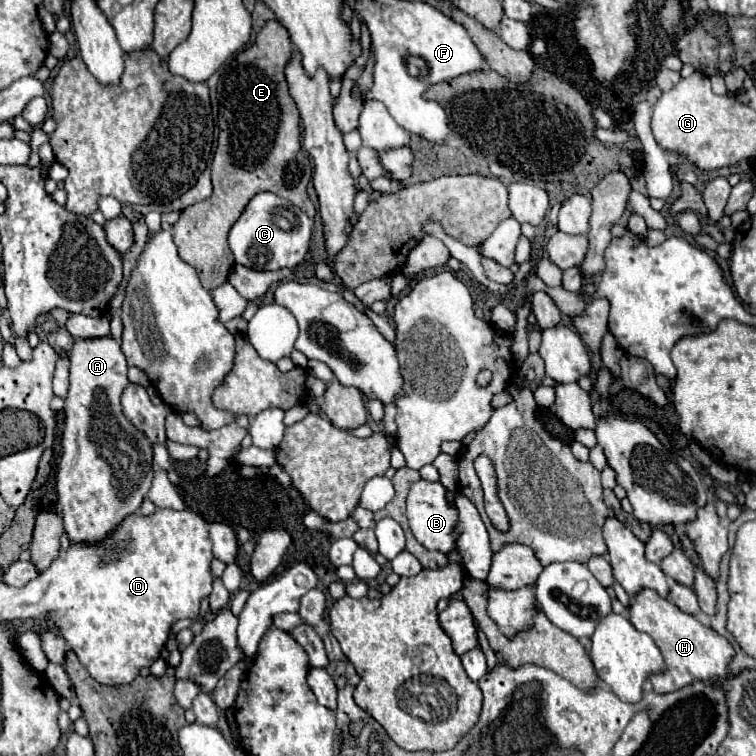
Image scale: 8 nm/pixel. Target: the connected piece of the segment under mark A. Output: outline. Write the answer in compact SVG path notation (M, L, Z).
M109 336L97 340L75 340L73 350L69 352L69 360L71 386L65 400L63 454L57 472L57 496L69 540L101 540L105 532L111 532L129 512L135 512L141 506L153 480L153 452L151 442L123 416L119 406L121 392L129 384L121 346Z

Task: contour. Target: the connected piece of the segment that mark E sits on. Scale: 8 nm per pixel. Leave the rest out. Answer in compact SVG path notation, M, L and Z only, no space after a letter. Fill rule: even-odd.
M269 20L255 38L255 44L239 54L235 54L225 66L219 76L217 98L219 98L219 146L213 160L213 196L185 208L177 224L173 224L173 242L179 248L179 256L183 262L193 266L199 272L201 284L205 290L215 290L217 286L227 282L227 276L235 264L233 252L227 244L227 234L231 226L239 220L241 212L249 204L249 200L259 192L273 192L297 208L301 208L309 218L315 216L315 206L307 196L307 184L311 182L311 160L305 156L301 148L301 118L299 110L289 96L287 80L285 80L285 66L289 64L293 54L293 44L289 34L277 20Z

